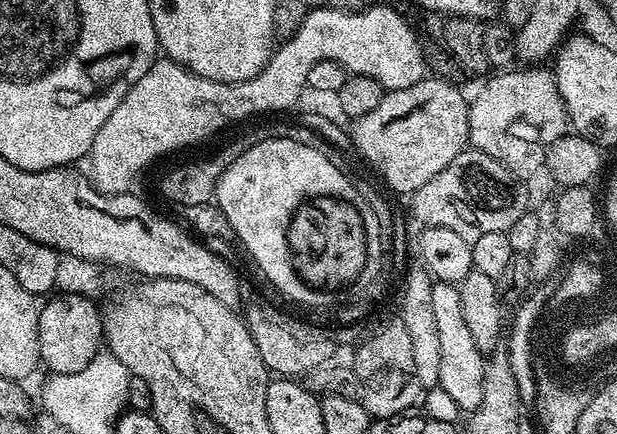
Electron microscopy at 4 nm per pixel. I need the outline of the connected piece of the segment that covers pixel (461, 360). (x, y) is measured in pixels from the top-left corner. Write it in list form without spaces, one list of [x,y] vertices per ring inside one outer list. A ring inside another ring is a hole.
[[[437,281],[431,291],[432,313],[435,314],[435,327],[439,331],[439,379],[437,385],[463,411],[472,411],[479,407],[483,399],[483,371],[486,354],[475,347],[471,331],[463,319],[463,307],[459,303],[459,288],[448,281]]]

